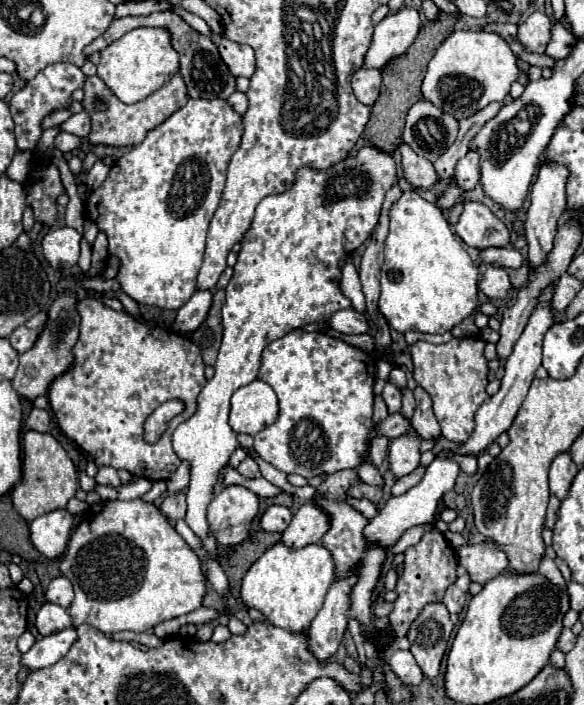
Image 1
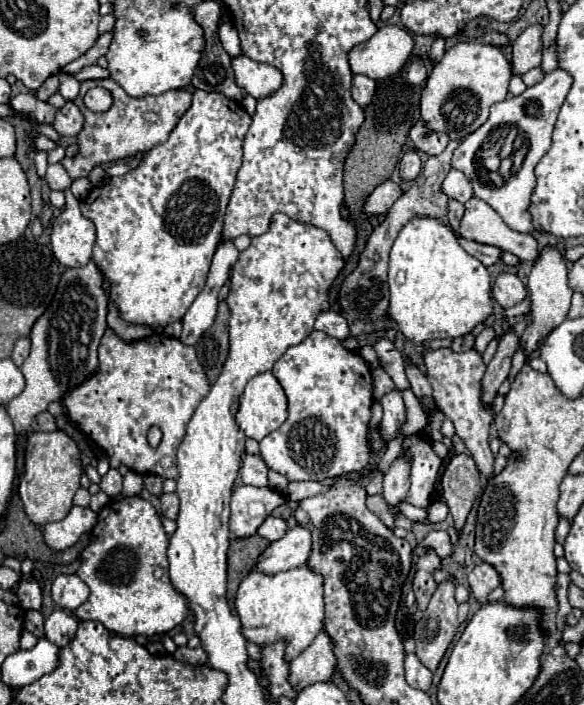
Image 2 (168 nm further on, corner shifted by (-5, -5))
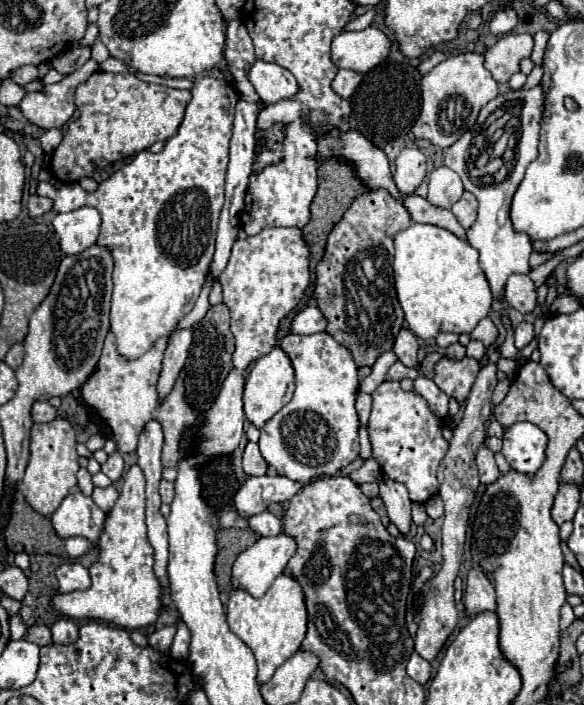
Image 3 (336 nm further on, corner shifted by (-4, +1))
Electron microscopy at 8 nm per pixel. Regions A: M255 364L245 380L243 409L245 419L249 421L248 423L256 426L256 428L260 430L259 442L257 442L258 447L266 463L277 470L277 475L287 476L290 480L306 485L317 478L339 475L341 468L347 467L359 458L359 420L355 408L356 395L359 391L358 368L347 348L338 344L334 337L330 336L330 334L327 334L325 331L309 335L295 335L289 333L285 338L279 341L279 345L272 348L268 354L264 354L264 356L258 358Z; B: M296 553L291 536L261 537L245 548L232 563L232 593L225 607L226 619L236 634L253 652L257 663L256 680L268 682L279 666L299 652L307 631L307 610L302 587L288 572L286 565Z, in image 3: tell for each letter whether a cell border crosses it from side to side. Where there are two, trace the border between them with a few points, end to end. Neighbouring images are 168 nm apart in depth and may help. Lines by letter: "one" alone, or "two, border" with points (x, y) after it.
A: two, border (279, 345), (288, 357), (294, 370), (294, 389), (290, 399), (259, 429)
B: two, border (284, 571), (259, 597), (252, 596), (244, 589), (233, 589)

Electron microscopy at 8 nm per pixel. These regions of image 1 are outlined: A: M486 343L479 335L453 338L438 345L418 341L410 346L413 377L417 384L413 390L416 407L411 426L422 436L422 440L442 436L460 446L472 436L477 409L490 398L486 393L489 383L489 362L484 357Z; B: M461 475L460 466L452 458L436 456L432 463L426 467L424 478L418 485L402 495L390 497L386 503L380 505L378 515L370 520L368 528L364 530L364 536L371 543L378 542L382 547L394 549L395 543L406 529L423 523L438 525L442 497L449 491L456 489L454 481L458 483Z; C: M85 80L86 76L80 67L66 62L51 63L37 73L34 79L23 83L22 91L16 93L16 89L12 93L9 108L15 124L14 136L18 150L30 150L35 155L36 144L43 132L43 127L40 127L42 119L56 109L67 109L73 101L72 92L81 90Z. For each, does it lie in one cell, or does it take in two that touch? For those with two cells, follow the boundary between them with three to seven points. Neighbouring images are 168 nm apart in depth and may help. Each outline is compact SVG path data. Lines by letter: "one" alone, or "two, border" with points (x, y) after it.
A: two, border (417, 386), (420, 386), (431, 399), (433, 415), (439, 424), (441, 435)
B: one
C: one

